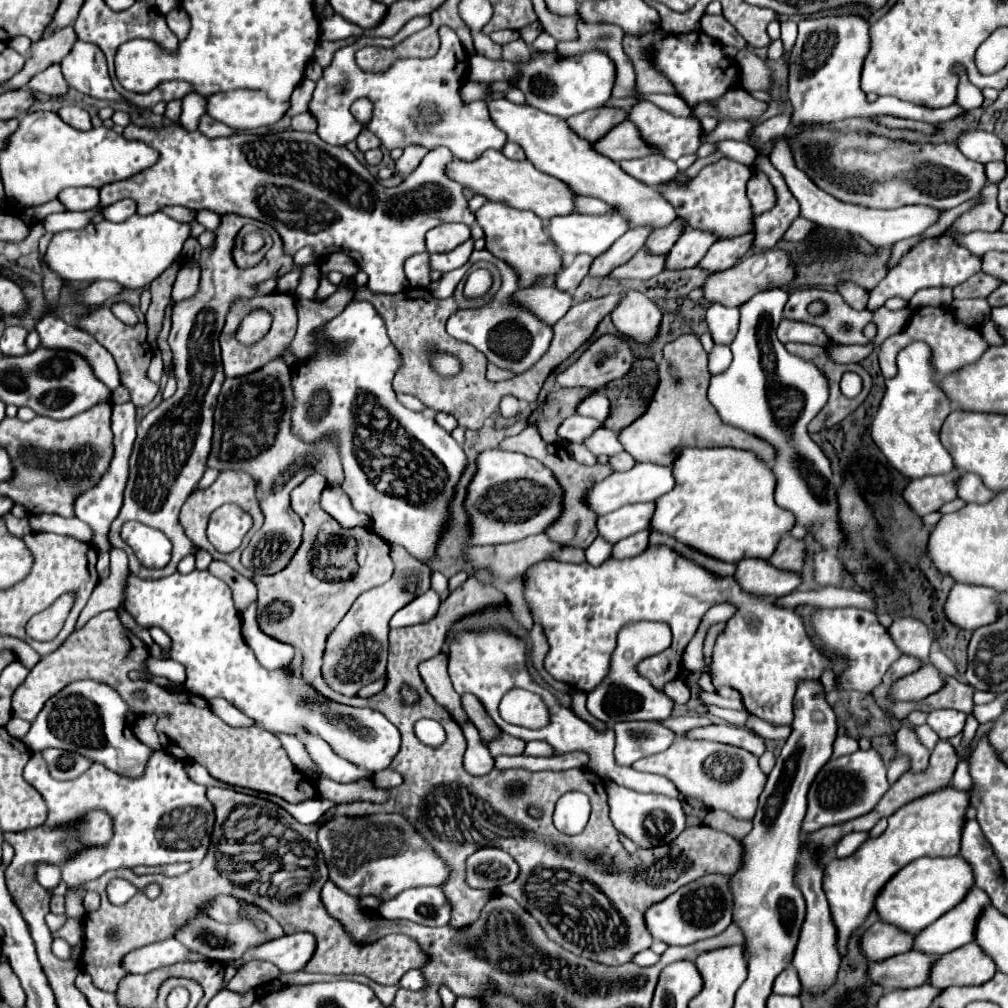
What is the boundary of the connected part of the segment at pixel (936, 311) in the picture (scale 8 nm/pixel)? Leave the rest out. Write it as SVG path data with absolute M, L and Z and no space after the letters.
M919 308L913 312L913 318L909 320L907 328L901 330L899 334L895 336L889 336L883 344L881 344L881 350L879 350L879 368L881 368L881 374L883 378L893 378L897 374L897 364L895 364L895 356L901 348L905 348L907 344L915 342L915 340L921 340L925 344L929 344L931 348L931 364L933 364L933 370L937 376L947 376L951 372L957 372L961 370L963 366L971 364L971 362L977 362L979 356L985 352L987 348L987 342L981 338L981 334L973 328L965 328L961 322L957 322L951 312L947 312L947 308Z

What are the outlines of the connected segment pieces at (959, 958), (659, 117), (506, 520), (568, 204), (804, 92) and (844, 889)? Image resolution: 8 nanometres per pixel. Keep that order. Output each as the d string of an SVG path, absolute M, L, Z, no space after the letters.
M971 942L953 952L937 956L927 984L941 990L949 986L977 986L991 980L995 972L997 966L993 960L975 942Z
M641 100L639 104L633 106L627 120L637 126L641 140L645 140L645 144L649 144L653 150L657 150L661 156L665 156L669 160L679 160L685 154L697 152L697 146L699 146L699 122L697 120L675 118L673 114L669 114L669 112L657 108L651 102L645 102L645 100Z
M485 450L475 460L475 476L467 486L465 510L473 546L505 544L541 534L561 512L561 488L541 462L503 450Z
M485 150L473 162L463 162L463 160L453 158L445 166L445 174L453 182L461 184L465 190L471 190L473 194L481 194L491 202L509 204L511 208L517 208L517 210L531 210L541 220L547 220L553 216L563 216L563 214L569 214L575 210L573 208L573 192L569 190L567 184L537 170L529 160L523 160L523 162L509 160L499 150Z
M831 16L799 22L799 38L789 62L789 102L793 108L791 126L833 124L855 116L897 116L941 124L965 114L957 104L949 108L921 108L917 104L901 102L897 98L883 98L869 102L859 86L859 74L869 50L869 24L859 16Z
M953 786L943 788L941 792L933 792L925 798L917 798L897 812L889 816L887 830L877 836L869 838L857 852L847 858L831 858L825 864L823 876L823 890L833 910L833 920L837 922L839 932L839 952L845 954L845 944L851 932L867 918L873 910L875 894L885 886L885 880L899 872L911 860L921 856L931 858L945 858L957 856L961 848L961 820L965 818L965 808L969 806L969 792L955 790Z

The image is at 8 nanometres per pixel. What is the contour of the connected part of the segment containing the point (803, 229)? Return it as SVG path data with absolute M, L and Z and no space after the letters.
M797 218L791 226L789 226L789 230L785 232L785 240L789 240L789 242L799 242L799 240L805 240L807 236L811 236L811 232L817 228L817 224L813 224L813 222L809 222L809 220L805 220L805 218Z

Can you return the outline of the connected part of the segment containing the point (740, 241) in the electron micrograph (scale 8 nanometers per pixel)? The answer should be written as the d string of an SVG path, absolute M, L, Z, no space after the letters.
M753 234L737 236L733 240L717 240L697 266L709 272L727 270L735 266L749 252L751 242L753 242Z

